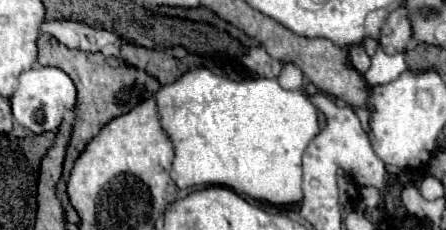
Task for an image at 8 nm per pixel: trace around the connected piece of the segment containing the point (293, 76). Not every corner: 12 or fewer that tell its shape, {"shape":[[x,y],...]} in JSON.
{"shape":[[283,64],[279,86],[299,90],[303,72],[295,64]]}

